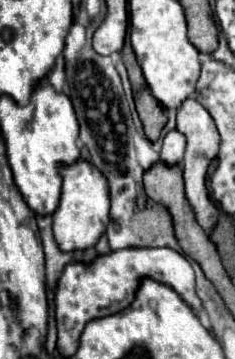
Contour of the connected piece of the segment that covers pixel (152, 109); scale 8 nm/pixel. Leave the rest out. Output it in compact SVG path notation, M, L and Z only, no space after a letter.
M129 40L125 42L125 48L123 48L123 62L127 66L127 72L129 72L129 80L131 80L131 86L133 86L133 98L135 98L135 108L137 108L137 114L143 122L143 130L145 130L145 136L147 140L151 142L157 142L161 130L165 128L167 124L167 112L165 108L155 100L155 96L151 94L149 86L145 84L145 78L143 78L143 72L133 56L133 50L131 50L131 44Z

